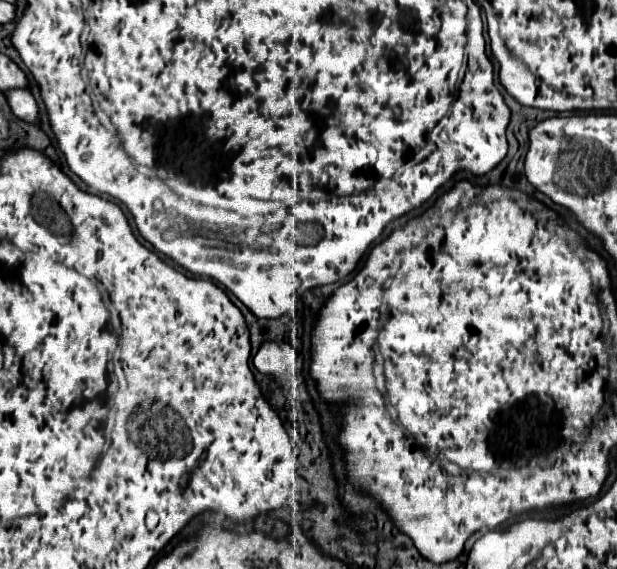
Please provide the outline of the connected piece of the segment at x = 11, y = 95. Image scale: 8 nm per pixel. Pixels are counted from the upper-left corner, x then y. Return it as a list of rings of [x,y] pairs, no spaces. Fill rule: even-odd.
[[[10,90],[6,92],[6,98],[10,102],[12,112],[22,118],[28,124],[40,124],[40,110],[38,104],[34,100],[34,96],[30,94],[30,90]]]

